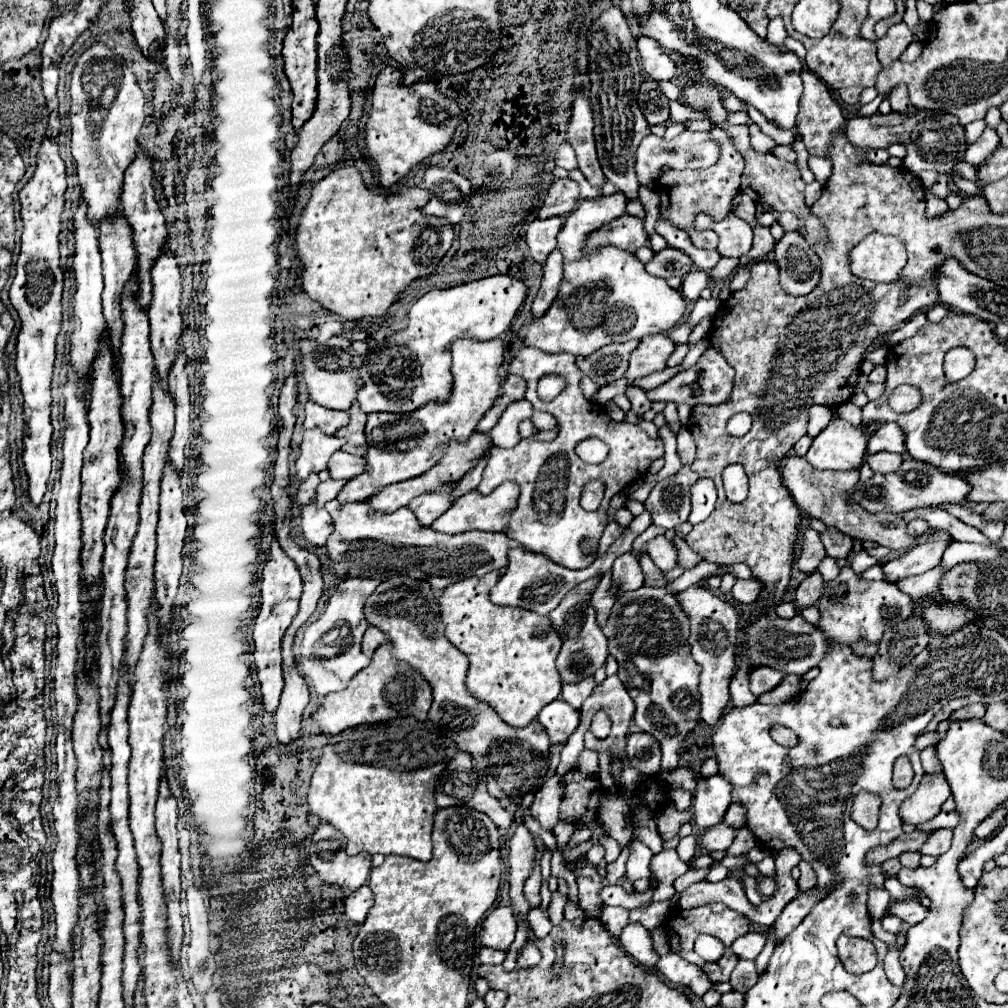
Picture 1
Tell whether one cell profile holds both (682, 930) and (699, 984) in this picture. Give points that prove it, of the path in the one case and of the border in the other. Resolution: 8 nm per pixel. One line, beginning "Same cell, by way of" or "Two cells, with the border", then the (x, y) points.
Two cells, with the border (663, 927), (665, 935), (668, 937), (669, 951), (700, 967), (705, 972), (705, 975), (708, 975)

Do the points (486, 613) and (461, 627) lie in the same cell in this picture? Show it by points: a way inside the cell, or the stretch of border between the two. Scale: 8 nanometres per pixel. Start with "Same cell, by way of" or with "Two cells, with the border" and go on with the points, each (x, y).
Same cell, by way of (465, 623)

